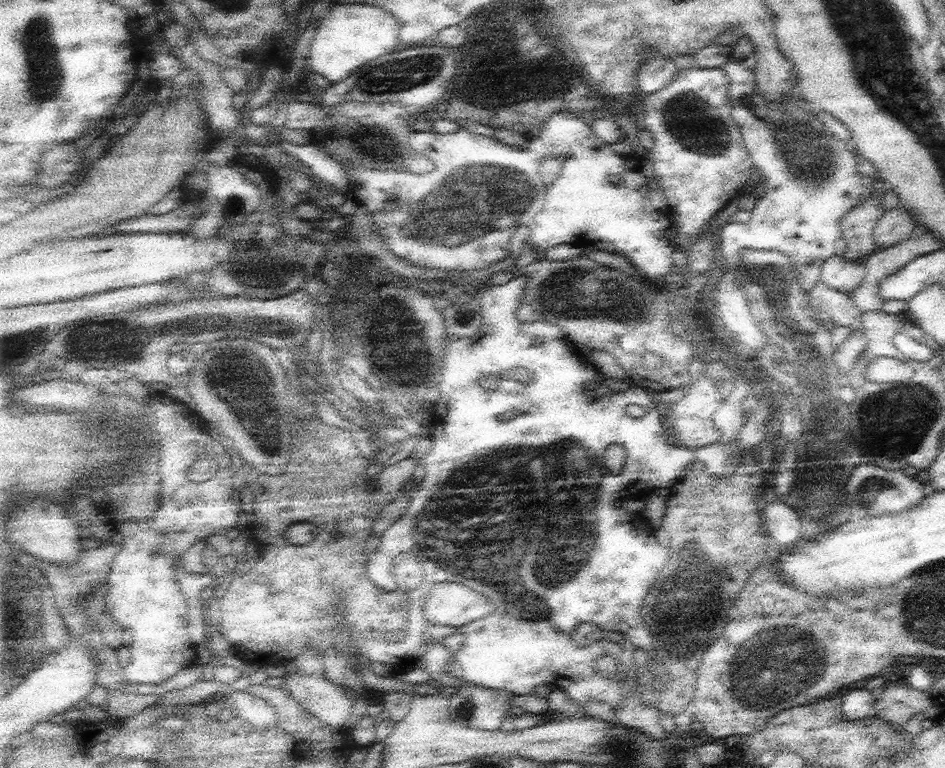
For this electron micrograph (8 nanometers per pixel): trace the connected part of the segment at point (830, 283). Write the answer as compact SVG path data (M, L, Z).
M836 255L830 257L822 267L819 282L830 288L852 294L864 282L866 274L864 259L852 262L847 261L843 255Z

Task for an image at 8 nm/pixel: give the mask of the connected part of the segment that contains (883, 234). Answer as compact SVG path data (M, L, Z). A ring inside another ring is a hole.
M900 208L885 211L873 231L878 251L906 241L918 226L916 215L910 215L908 209Z

